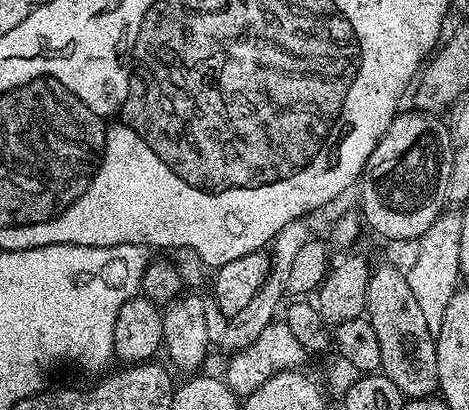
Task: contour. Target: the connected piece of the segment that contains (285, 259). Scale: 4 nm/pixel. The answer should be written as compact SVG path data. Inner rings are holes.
M304 219L290 221L290 225L282 228L276 234L275 239L272 240L270 244L272 268L262 285L262 289L258 289L258 293L254 293L254 297L250 297L246 309L238 309L238 313L234 313L229 318L226 333L222 333L222 337L218 341L219 346L224 346L228 353L241 351L246 345L253 343L258 338L258 333L262 333L262 329L266 329L266 325L277 318L288 292L290 268L294 265L294 257L302 250L302 245L306 245L306 241L310 238L310 231L308 231L306 224L307 222Z

